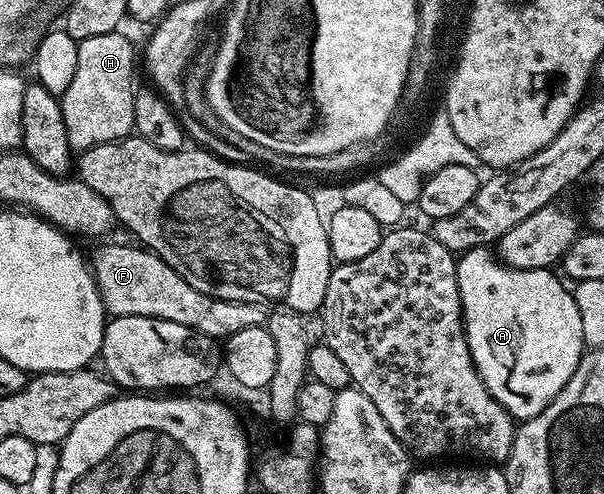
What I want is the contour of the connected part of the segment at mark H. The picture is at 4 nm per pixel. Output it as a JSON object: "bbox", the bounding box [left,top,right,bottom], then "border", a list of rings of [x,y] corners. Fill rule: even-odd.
{"bbox":[59,30,137,153],"border":[[[122,30],[101,33],[101,37],[78,40],[77,69],[73,81],[59,100],[65,133],[69,133],[72,152],[82,153],[97,145],[116,143],[132,134],[133,97],[137,90],[137,47],[123,36]]]}

